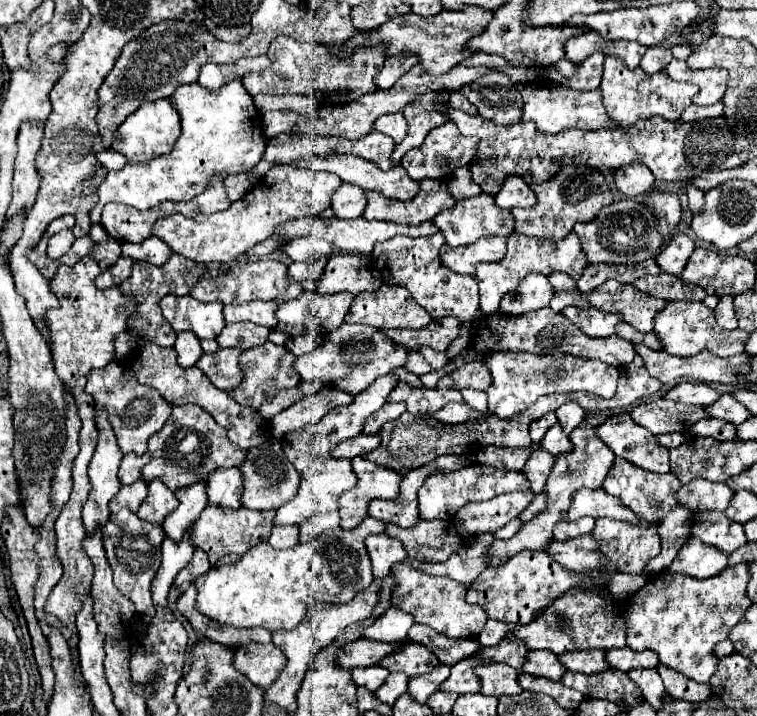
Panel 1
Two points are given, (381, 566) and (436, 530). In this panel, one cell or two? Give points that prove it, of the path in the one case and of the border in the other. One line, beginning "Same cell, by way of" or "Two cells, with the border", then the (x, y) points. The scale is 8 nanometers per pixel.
Two cells, with the border (385, 531), (387, 536), (401, 541), (402, 547), (408, 554), (408, 559)

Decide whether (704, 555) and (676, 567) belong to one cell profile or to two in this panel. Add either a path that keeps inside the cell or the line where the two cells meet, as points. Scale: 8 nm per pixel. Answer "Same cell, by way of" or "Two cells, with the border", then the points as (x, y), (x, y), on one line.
Same cell, by way of (690, 560)

